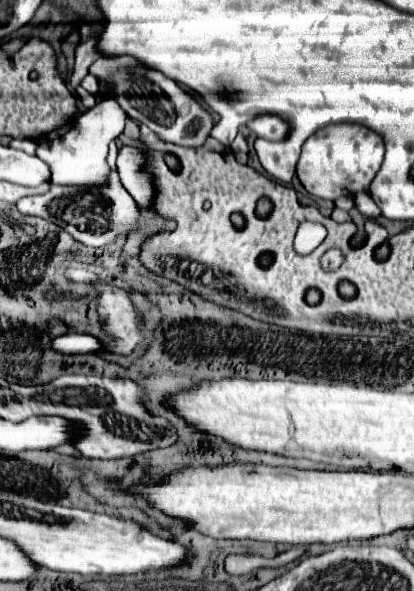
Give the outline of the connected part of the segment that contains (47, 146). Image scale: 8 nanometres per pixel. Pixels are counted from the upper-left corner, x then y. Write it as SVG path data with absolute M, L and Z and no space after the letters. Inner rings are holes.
M107 96L107 100L97 102L85 116L79 116L75 122L75 128L71 128L63 138L53 138L39 142L37 156L45 162L49 162L53 170L53 184L75 184L75 186L91 186L101 184L109 176L107 166L107 148L109 142L113 142L125 128L127 114L117 106L117 102Z

